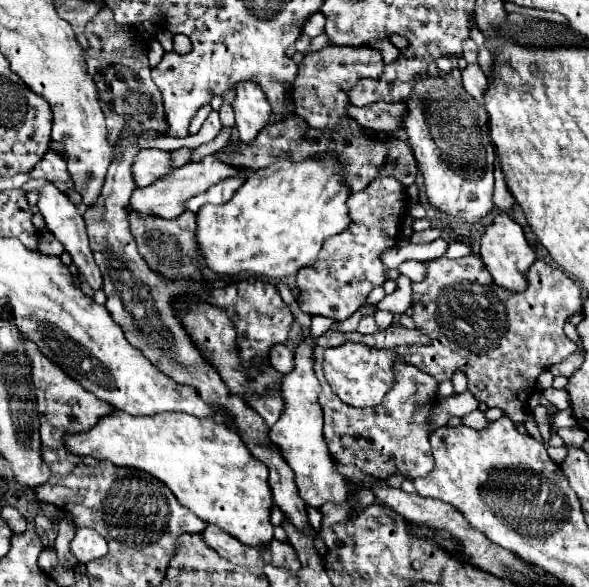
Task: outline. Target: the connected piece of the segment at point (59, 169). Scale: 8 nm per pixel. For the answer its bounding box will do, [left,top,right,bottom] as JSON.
[30,152,72,190]

